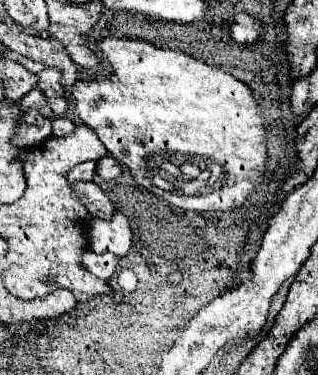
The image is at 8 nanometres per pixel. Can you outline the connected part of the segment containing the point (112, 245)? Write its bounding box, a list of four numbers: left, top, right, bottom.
[87,210,133,256]

